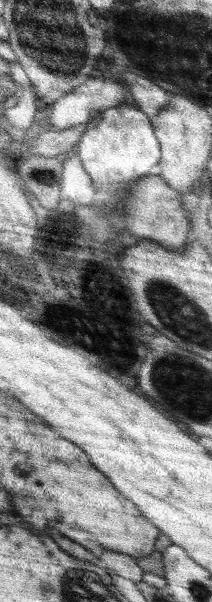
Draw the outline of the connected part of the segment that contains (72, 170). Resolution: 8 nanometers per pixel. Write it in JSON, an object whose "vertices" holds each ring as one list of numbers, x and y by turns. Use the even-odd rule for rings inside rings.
{"vertices":[[75,151,63,160,60,185,62,199,69,199,76,205,92,204,96,187]]}

